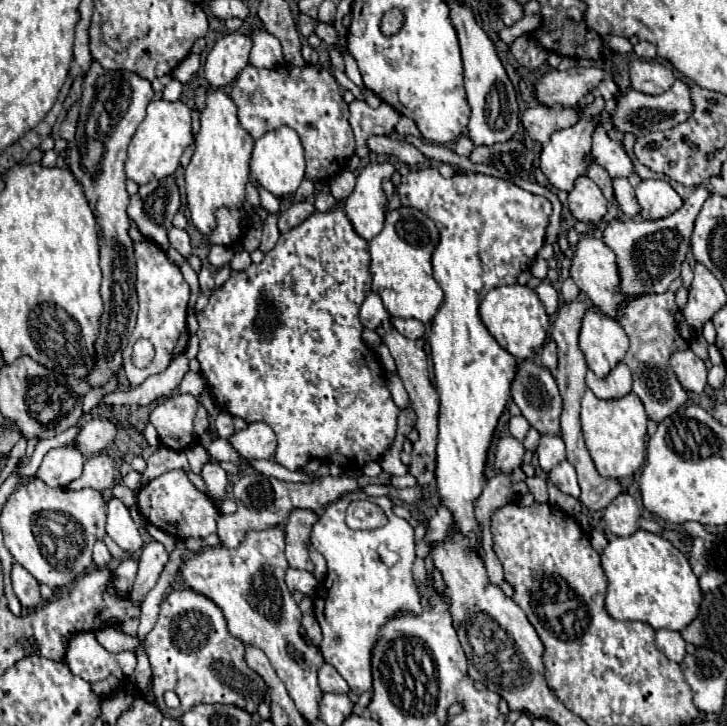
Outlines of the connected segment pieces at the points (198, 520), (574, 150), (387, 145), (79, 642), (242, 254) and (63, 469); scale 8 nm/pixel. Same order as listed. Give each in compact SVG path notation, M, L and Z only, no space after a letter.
M167 471L161 477L147 483L145 487L141 487L137 493L137 507L151 525L179 539L187 537L205 539L207 535L215 533L215 519L219 515L215 503L207 495L197 491L183 471Z
M597 97L595 103L593 103L593 107L585 105L585 119L581 119L575 127L569 127L569 129L563 129L563 131L555 131L555 135L551 135L548 145L542 147L539 169L543 171L543 175L547 177L547 181L555 189L571 191L575 179L585 173L585 169L587 169L587 163L585 163L587 147L591 147L591 133L595 129L595 121L591 117L597 115L603 107L605 107L605 99Z
M373 135L371 139L367 139L367 147L375 155L395 155L407 165L417 165L417 163L425 161L425 155L419 149L415 149L411 143L407 143L405 139L399 139L399 137Z
M79 633L69 643L65 663L69 665L73 675L95 683L105 679L107 675L115 675L119 679L129 677L137 665L137 657L131 651L123 651L117 655L109 653L99 645L93 633Z
M235 251L235 257L231 259L229 265L233 271L245 271L251 265L251 257L247 251Z
M73 447L51 449L37 471L37 477L49 487L67 487L83 471L85 457Z

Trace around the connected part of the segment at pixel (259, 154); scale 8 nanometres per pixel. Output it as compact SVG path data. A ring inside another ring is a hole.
M277 127L273 131L267 131L263 137L259 137L255 141L249 167L251 175L261 183L261 187L271 191L273 195L281 197L287 193L295 193L299 183L305 178L306 169L304 149L297 131L293 131L291 127Z

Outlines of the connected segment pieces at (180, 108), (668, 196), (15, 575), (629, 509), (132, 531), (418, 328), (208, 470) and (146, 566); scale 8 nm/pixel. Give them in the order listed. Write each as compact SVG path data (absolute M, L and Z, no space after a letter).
M151 101L147 105L147 115L139 123L127 151L125 161L125 173L129 179L133 179L137 185L149 183L153 179L165 179L175 173L179 167L179 157L183 151L193 143L191 133L191 109L183 105L181 101L169 103L169 101Z
M663 179L641 181L635 187L635 195L637 195L637 201L641 205L641 213L639 215L645 221L663 219L663 217L675 213L683 205L681 197Z
M13 563L11 581L13 581L13 591L23 607L37 607L41 603L39 583L23 565Z
M621 493L615 497L603 511L603 521L611 529L611 533L619 537L627 537L637 531L637 519L639 519L639 507L635 499L629 493Z
M111 499L107 503L107 535L123 551L135 553L143 547L143 539L137 531L137 525L129 517L129 509L119 499Z
M393 317L391 323L393 323L393 327L403 337L413 339L413 341L417 341L419 337L423 337L423 333L425 333L425 325L421 321L417 321L417 319L399 319L399 317Z
M215 461L205 463L203 469L201 469L201 477L203 477L211 497L221 501L223 493L225 493L225 487L227 487L227 473L219 467L219 463L215 463Z
M151 541L143 547L141 557L139 557L139 571L137 579L131 589L131 597L137 601L143 601L147 591L155 587L165 563L169 559L169 553L165 551L165 545L159 541Z

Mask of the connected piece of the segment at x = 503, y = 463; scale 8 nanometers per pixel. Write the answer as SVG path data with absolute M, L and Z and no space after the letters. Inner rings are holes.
M501 437L497 443L497 453L495 453L495 467L503 473L511 473L515 467L523 463L525 447L523 441L515 437Z

